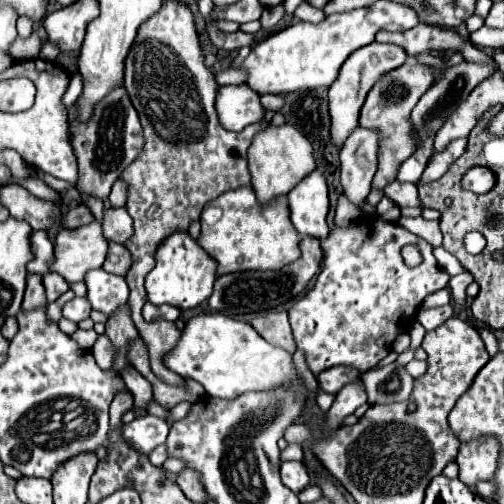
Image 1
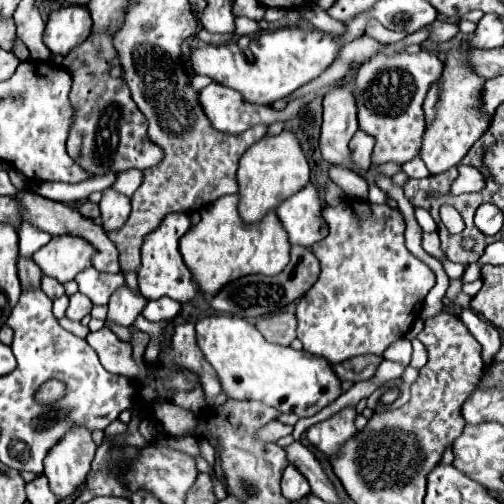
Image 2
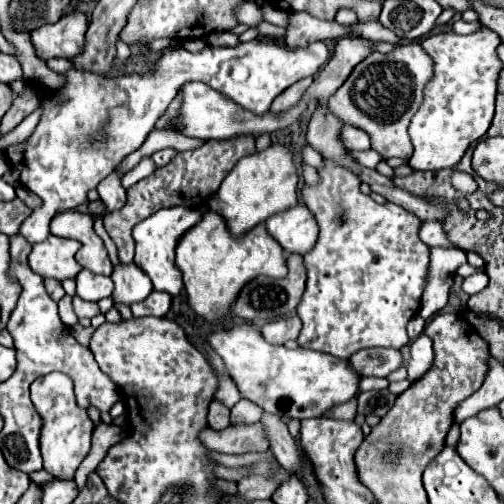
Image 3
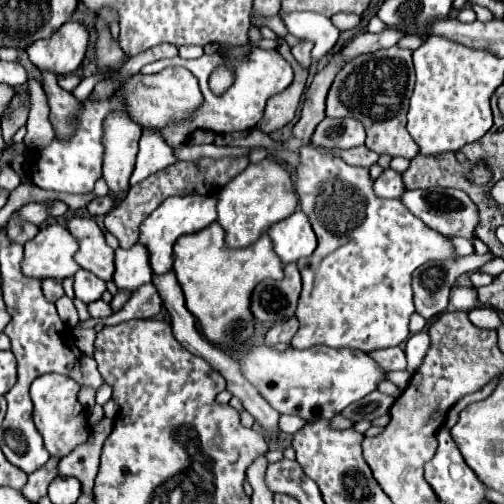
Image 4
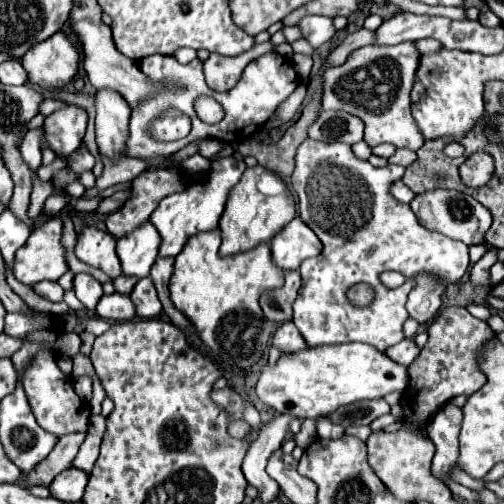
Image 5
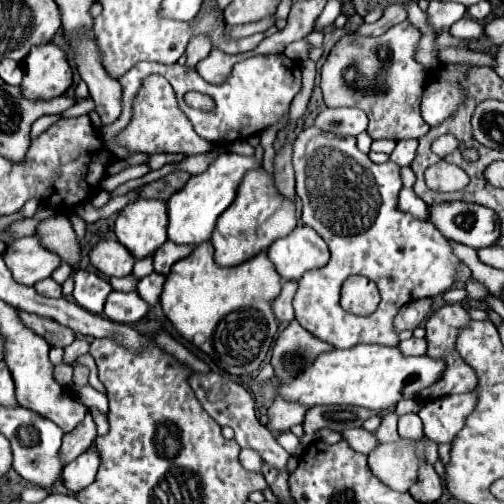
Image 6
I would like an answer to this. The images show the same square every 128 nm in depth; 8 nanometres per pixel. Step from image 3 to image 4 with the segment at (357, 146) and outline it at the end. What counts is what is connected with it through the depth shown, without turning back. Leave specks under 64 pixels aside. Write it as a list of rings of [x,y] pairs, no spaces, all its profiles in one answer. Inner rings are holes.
[[[324,118],[314,136],[314,144],[328,148],[354,148],[366,140],[364,126],[352,118]]]

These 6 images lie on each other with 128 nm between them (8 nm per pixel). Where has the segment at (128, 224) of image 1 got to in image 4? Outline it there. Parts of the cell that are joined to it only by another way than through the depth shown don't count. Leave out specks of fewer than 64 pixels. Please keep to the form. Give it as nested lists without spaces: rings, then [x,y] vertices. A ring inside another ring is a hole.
[[[112,114],[104,124],[104,170],[102,178],[108,184],[112,196],[120,196],[130,188],[128,178],[134,170],[134,158],[138,154],[138,140],[142,126],[132,122],[126,114]]]

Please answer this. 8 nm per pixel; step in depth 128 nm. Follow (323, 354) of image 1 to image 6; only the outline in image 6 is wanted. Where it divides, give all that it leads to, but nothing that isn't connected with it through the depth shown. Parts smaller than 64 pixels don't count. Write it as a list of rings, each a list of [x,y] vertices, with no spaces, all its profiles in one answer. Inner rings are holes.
[[[304,128],[296,142],[294,142],[294,172],[296,172],[296,194],[298,198],[302,200],[302,222],[310,228],[314,228],[322,238],[324,242],[328,244],[330,248],[330,260],[324,268],[316,268],[316,270],[308,270],[300,282],[298,282],[298,292],[294,296],[294,312],[296,312],[296,320],[316,338],[320,338],[322,342],[328,342],[330,346],[334,348],[352,348],[356,344],[382,344],[382,346],[398,346],[400,338],[398,338],[398,332],[394,330],[394,318],[398,314],[398,310],[408,304],[410,300],[416,300],[420,296],[438,296],[438,294],[444,294],[446,290],[452,288],[452,284],[456,282],[456,274],[458,274],[458,268],[462,266],[462,260],[454,254],[450,242],[428,222],[428,220],[418,220],[414,218],[410,212],[402,212],[398,210],[398,192],[402,188],[402,176],[400,176],[400,166],[394,164],[394,162],[384,162],[384,164],[374,164],[366,154],[362,154],[358,148],[356,148],[356,140],[354,138],[342,138],[342,136],[328,136],[324,132],[320,132],[318,128]],[[352,274],[360,274],[360,276],[366,276],[370,280],[374,280],[378,284],[378,290],[380,290],[380,306],[376,308],[374,314],[370,316],[354,316],[350,312],[344,312],[344,308],[340,306],[340,288],[344,284],[346,278],[350,278]]]

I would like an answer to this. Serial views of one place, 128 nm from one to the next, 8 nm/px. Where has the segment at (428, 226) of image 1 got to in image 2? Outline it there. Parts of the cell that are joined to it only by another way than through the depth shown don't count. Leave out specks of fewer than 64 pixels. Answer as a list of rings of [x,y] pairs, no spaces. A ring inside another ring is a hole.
[[[424,232],[422,234],[422,248],[434,256],[434,258],[442,258],[444,252],[440,252],[440,242],[438,242],[438,232]]]

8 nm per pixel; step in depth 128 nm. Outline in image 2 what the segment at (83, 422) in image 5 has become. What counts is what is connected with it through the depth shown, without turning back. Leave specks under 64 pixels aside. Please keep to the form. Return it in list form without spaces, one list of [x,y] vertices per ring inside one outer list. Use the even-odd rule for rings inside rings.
[[[44,382],[38,390],[38,398],[42,404],[52,404],[52,400],[58,400],[64,394],[64,384],[60,382]],[[72,428],[68,436],[48,452],[44,458],[44,476],[50,482],[50,490],[56,492],[60,500],[74,496],[86,482],[94,454],[96,444],[84,428]]]

